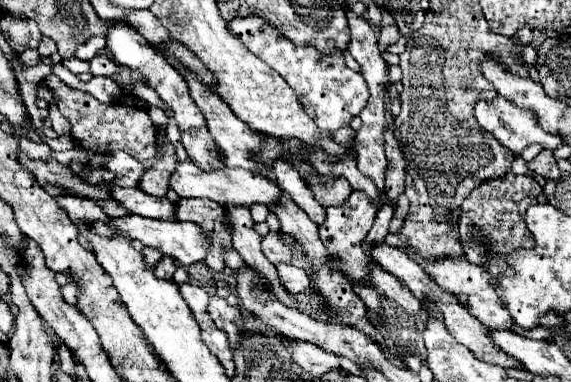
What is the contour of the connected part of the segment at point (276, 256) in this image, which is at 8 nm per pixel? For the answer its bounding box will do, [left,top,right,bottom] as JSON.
[263,231,293,265]

